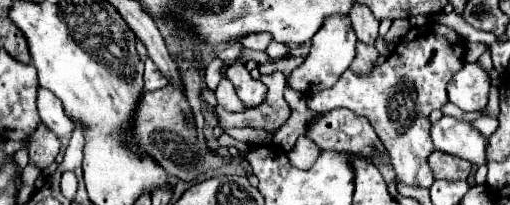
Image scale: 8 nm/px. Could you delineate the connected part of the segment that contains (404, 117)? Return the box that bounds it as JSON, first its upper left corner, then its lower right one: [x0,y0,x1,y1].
[308,23,464,187]

